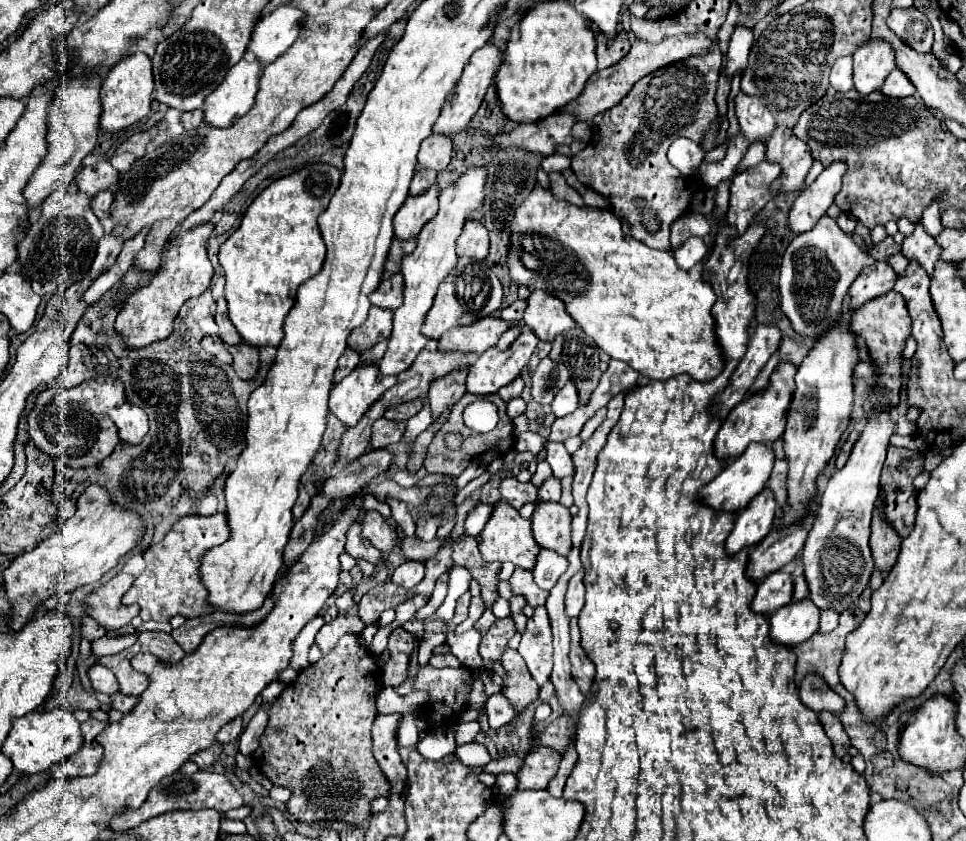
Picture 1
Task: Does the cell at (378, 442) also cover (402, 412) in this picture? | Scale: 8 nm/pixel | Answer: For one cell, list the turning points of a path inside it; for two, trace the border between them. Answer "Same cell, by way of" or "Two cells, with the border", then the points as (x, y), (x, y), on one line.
Two cells, with the border (384, 416), (386, 419), (389, 419), (390, 421), (405, 422)

